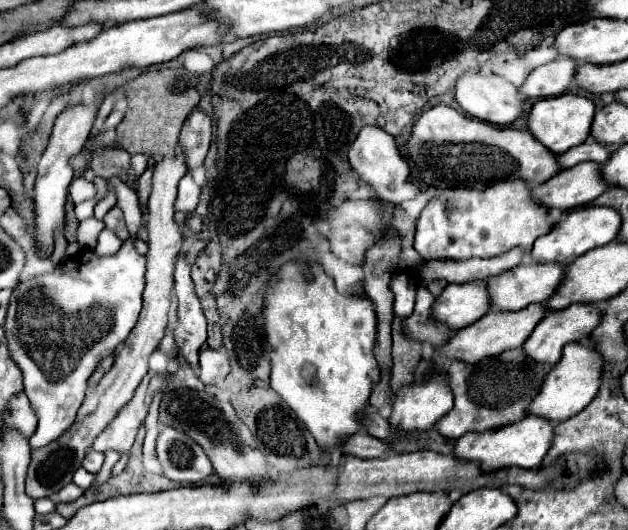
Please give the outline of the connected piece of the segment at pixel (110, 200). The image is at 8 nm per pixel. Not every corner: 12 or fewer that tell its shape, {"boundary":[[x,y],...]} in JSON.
{"boundary":[[115,192],[109,194],[95,206],[95,216],[101,220],[117,202]]}

